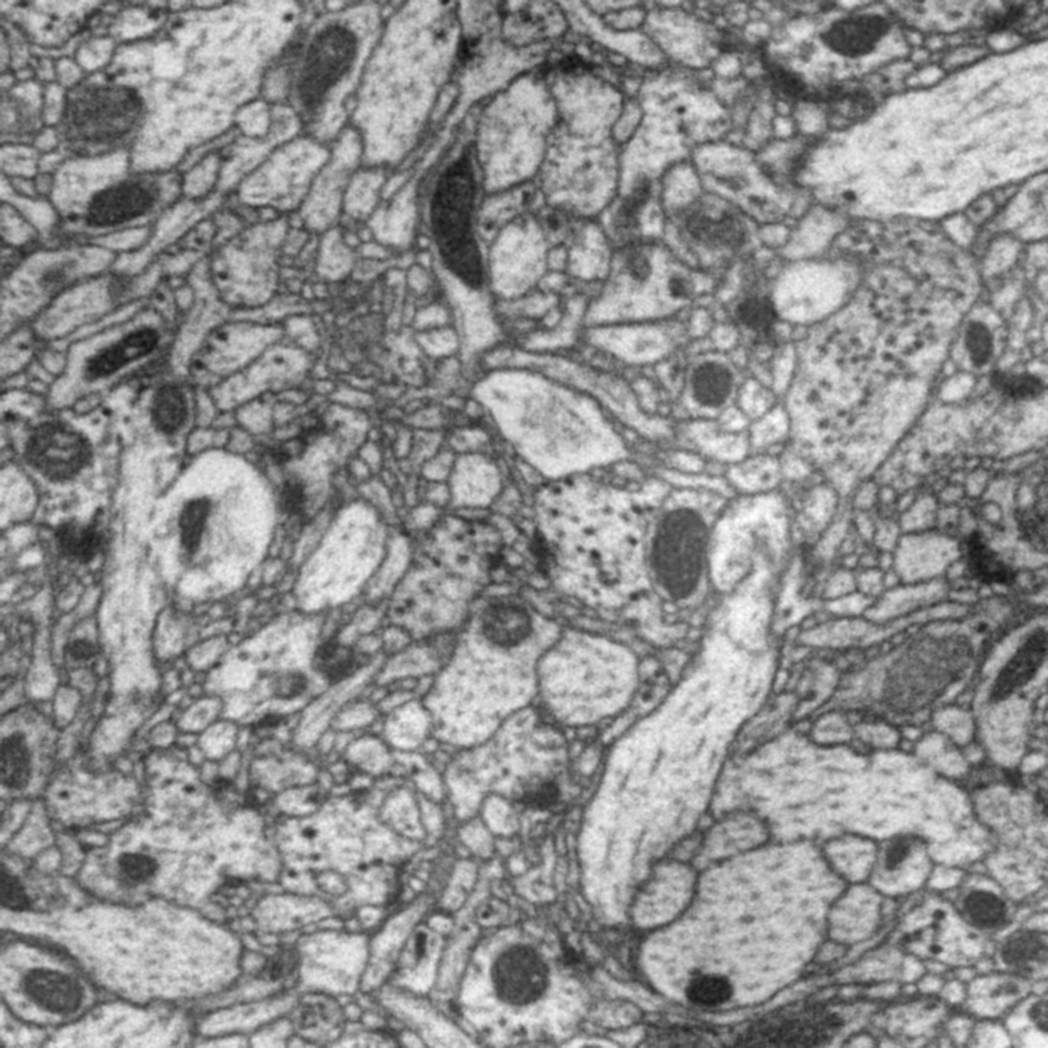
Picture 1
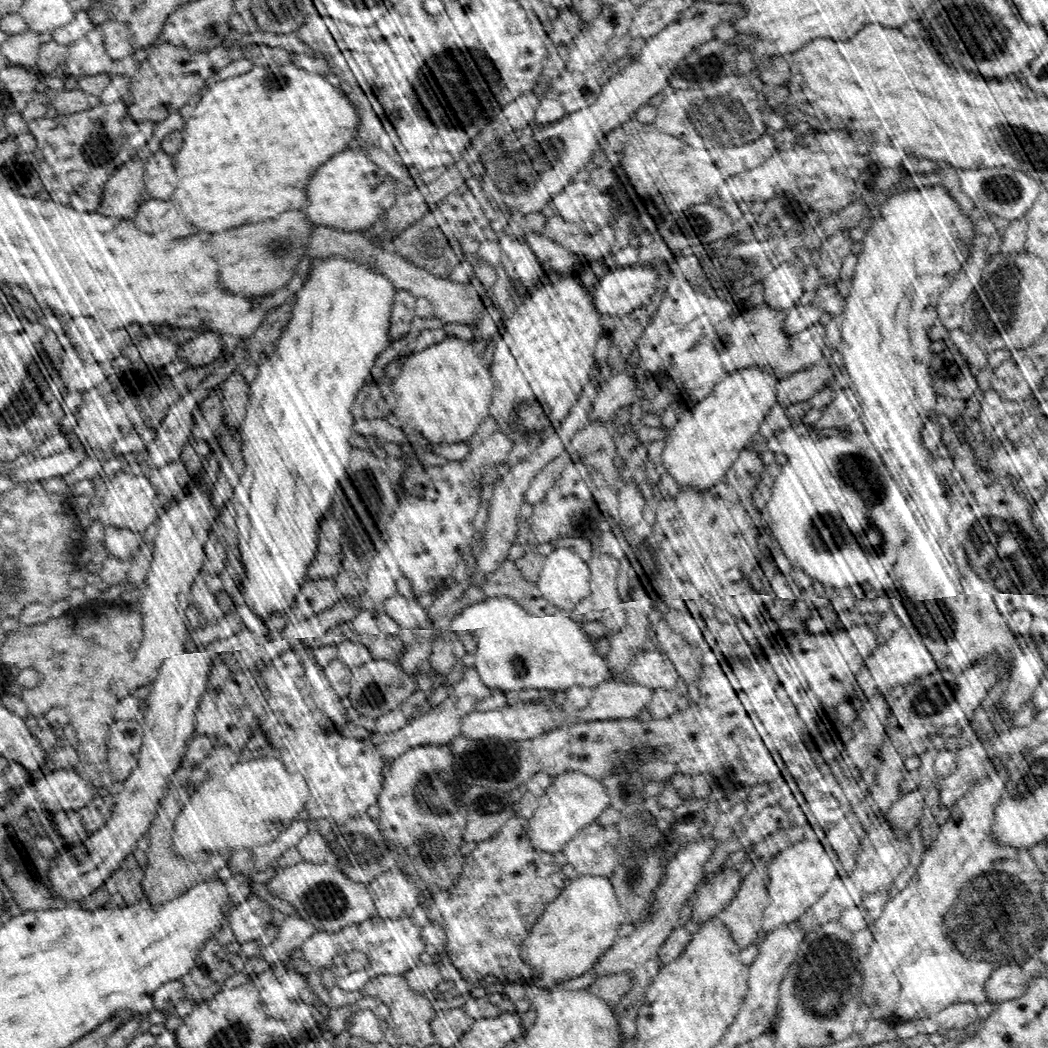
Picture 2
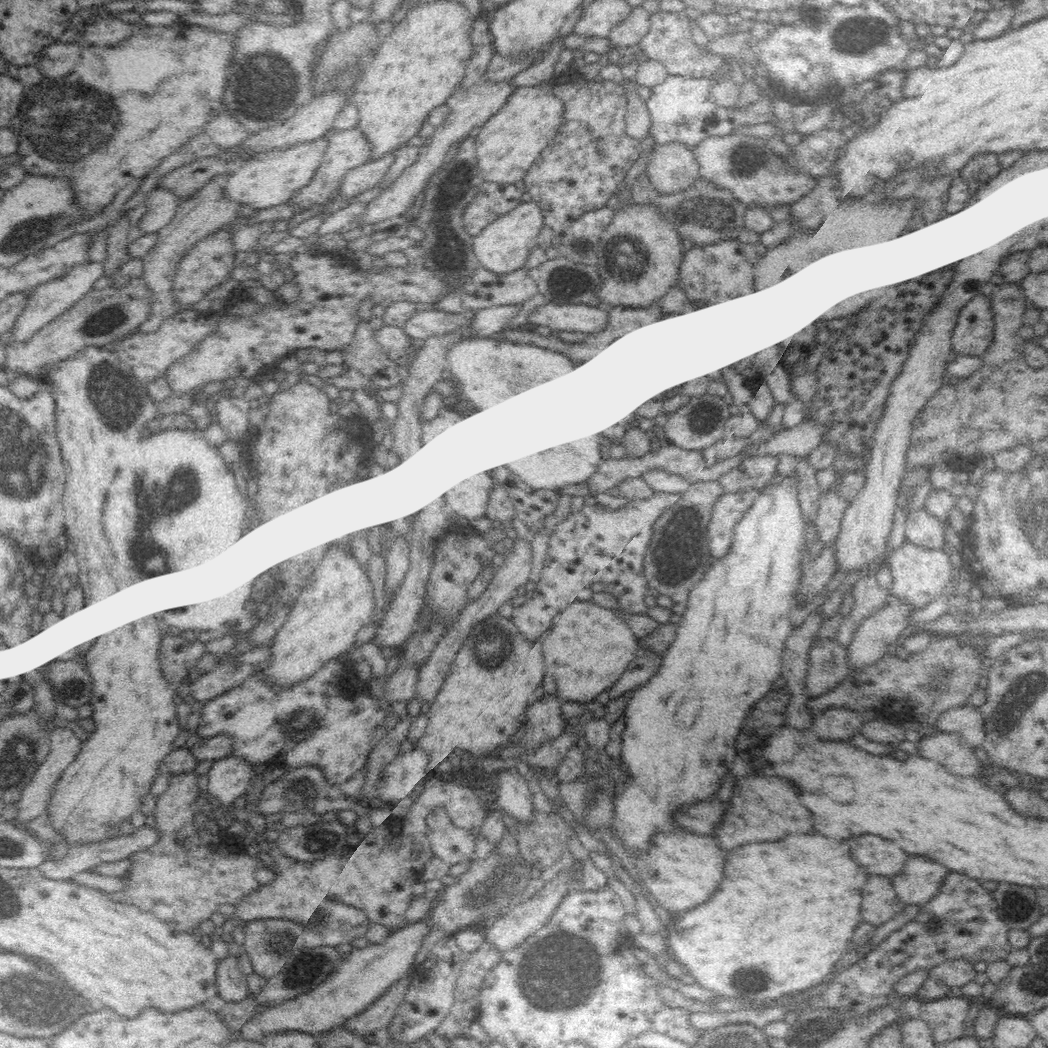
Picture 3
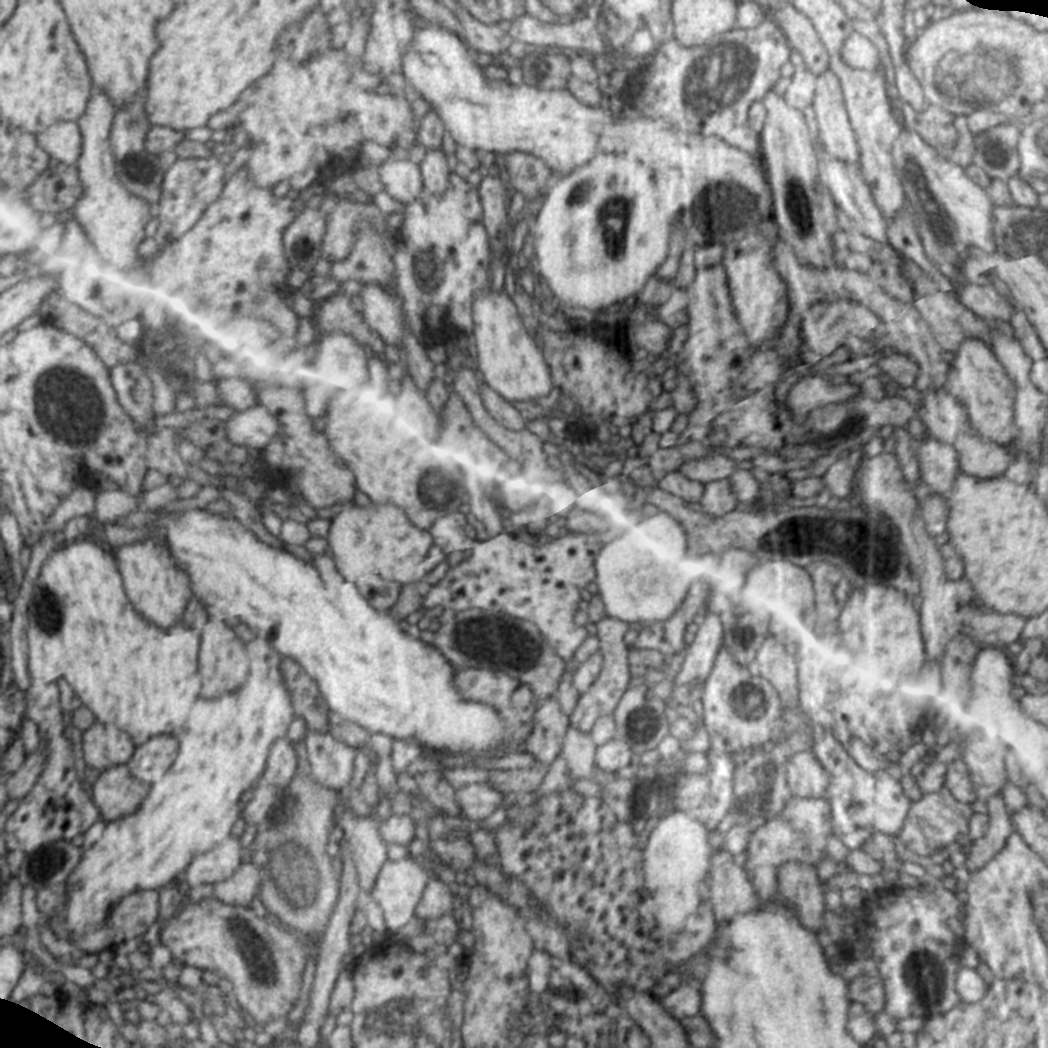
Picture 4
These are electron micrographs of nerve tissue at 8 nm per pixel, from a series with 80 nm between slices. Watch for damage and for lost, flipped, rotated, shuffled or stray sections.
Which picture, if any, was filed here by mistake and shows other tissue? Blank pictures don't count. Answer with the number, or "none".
none

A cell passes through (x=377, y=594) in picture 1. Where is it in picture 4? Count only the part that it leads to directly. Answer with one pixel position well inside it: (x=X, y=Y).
(x=506, y=415)

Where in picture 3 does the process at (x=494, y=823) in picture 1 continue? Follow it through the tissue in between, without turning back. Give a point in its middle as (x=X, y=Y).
(x=512, y=793)

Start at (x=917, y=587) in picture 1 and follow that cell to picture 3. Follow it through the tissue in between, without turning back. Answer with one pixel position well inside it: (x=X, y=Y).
(x=871, y=643)

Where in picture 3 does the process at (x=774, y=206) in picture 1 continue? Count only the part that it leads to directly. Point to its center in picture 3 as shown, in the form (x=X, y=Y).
(x=743, y=165)

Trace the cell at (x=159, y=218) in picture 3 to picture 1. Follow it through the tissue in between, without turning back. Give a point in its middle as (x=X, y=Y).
(x=200, y=181)

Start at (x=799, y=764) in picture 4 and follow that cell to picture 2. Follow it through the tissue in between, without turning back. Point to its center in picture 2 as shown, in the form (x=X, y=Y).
(x=394, y=897)

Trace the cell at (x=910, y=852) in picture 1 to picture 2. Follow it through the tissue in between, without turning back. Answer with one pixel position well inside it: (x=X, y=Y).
(x=124, y=189)

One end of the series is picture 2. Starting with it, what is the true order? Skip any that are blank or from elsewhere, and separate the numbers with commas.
2, 3, 4, 1

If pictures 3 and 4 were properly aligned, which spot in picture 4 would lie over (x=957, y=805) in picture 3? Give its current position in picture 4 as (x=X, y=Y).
(x=169, y=844)

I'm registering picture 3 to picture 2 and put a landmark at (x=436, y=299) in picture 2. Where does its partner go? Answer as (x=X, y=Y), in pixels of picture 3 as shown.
(x=587, y=740)

